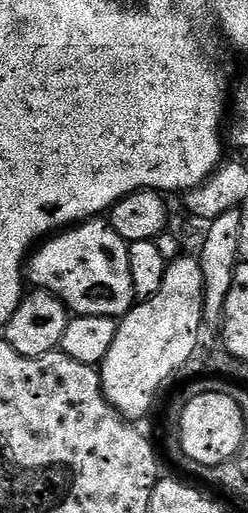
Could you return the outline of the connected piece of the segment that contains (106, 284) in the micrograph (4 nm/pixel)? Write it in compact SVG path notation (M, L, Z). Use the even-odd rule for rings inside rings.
M104 219L85 221L53 235L29 256L26 281L37 290L53 293L77 317L94 315L119 319L131 311L136 296L130 279L129 242L123 241Z

